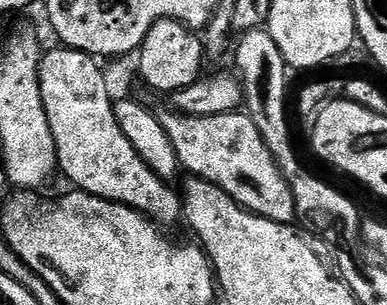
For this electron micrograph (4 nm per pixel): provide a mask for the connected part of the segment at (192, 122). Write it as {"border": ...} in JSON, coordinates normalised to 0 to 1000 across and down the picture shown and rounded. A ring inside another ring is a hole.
{"border":[[[424,357],[411,380],[468,551],[488,561],[488,577],[563,607],[602,659],[680,718],[752,734],[767,715],[749,607],[698,489],[687,489],[687,462],[677,462],[677,436],[667,436],[649,377],[468,377],[460,364]]]}

